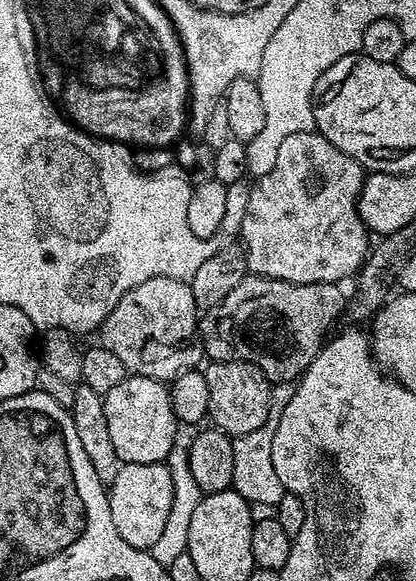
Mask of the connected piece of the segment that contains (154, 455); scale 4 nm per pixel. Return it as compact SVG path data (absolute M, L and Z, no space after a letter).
M129 374L122 385L104 395L104 408L110 441L121 464L162 463L167 460L170 449L178 441L178 420L170 405L168 387L161 380Z

